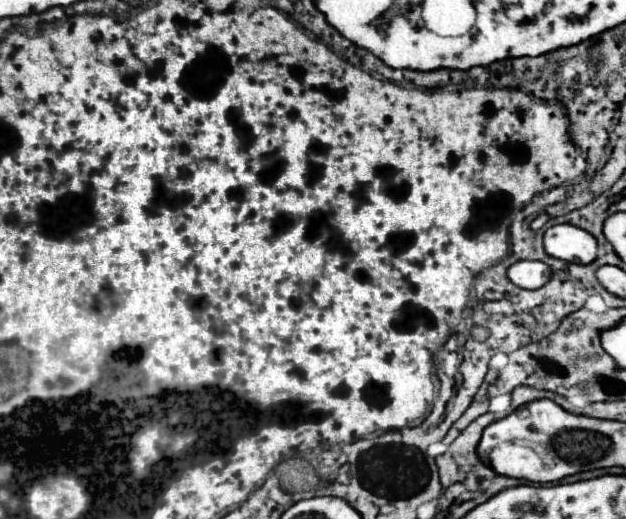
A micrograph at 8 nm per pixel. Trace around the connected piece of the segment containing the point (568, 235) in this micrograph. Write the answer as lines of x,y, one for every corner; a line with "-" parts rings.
563,223
553,225
543,235
545,251
551,257
569,261
569,263
591,263
597,257
597,241
591,233
581,227

